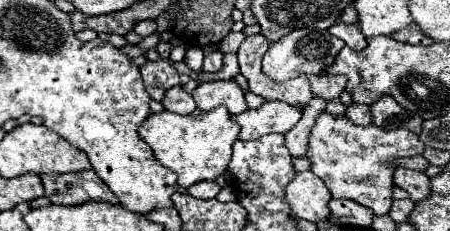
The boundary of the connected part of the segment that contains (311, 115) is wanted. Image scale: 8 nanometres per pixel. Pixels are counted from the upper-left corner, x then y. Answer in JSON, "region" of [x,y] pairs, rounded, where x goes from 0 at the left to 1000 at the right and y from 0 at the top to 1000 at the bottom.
{"region":[[[693,424],[689,459],[671,476],[671,511],[662,528],[662,545],[653,545],[653,563],[644,563],[631,597],[636,597],[636,641],[644,649],[649,675],[680,675],[684,649],[684,589],[689,563],[702,528],[702,511],[724,476],[724,442],[716,442],[711,424]]]}

